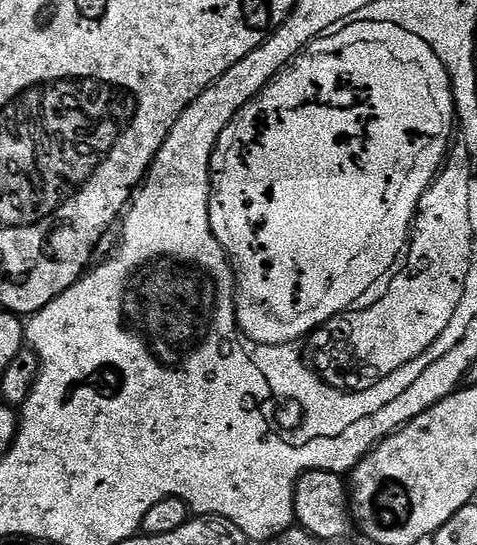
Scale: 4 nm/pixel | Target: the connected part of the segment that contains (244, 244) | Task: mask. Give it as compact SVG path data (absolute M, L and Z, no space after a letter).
M354 19L354 23L344 25L341 35L327 39L327 44L324 46L311 48L310 52L307 52L307 55L297 63L296 68L283 76L274 87L266 91L266 94L262 94L261 98L256 99L254 104L246 107L238 118L232 118L230 124L224 129L224 133L220 134L217 155L213 155L210 162L210 213L216 218L219 238L222 238L223 243L230 248L231 255L234 255L234 262L238 266L241 299L238 300L235 307L241 311L242 323L246 331L249 331L250 335L254 334L255 338L266 339L270 343L278 343L281 339L294 339L294 335L302 335L302 331L306 331L306 327L314 327L314 323L318 323L318 319L326 319L326 315L334 315L334 311L338 311L338 307L346 307L346 303L350 303L350 299L358 299L358 295L362 295L362 287L366 287L366 283L370 283L370 279L374 279L374 275L378 275L378 271L382 271L382 267L386 267L386 263L390 263L390 259L394 259L394 255L398 255L398 247L402 247L402 239L406 239L406 223L410 223L410 211L414 211L414 203L420 204L421 197L424 196L444 165L442 138L446 134L447 138L455 127L454 93L450 89L450 72L442 64L442 58L435 53L431 40L416 33L408 33L407 30L380 28L378 19Z

